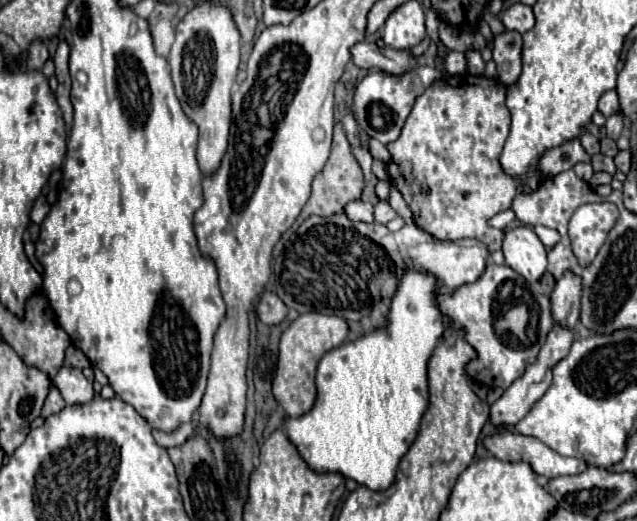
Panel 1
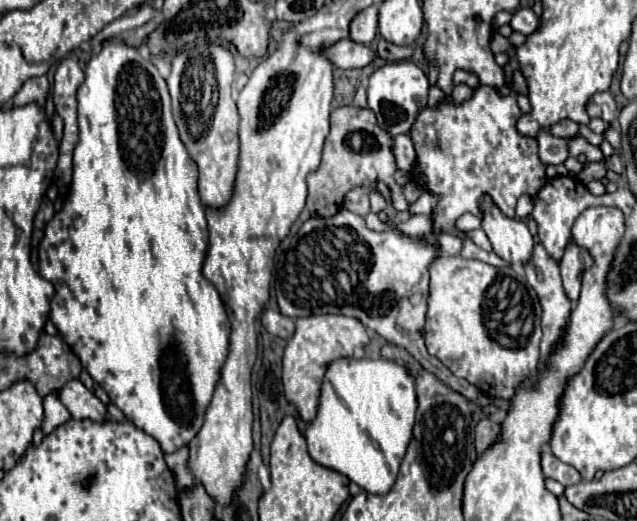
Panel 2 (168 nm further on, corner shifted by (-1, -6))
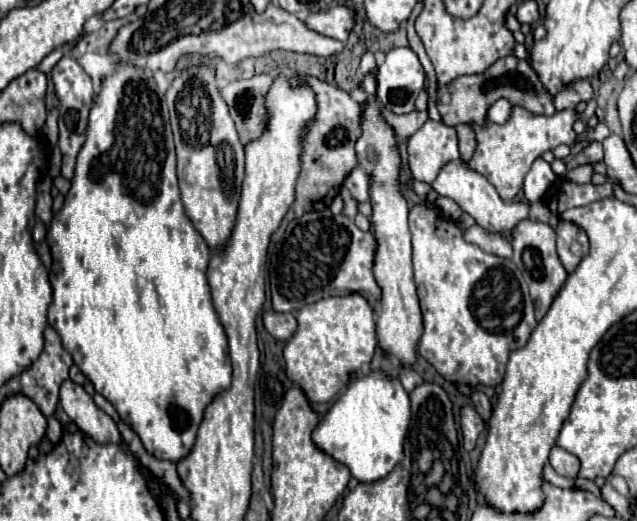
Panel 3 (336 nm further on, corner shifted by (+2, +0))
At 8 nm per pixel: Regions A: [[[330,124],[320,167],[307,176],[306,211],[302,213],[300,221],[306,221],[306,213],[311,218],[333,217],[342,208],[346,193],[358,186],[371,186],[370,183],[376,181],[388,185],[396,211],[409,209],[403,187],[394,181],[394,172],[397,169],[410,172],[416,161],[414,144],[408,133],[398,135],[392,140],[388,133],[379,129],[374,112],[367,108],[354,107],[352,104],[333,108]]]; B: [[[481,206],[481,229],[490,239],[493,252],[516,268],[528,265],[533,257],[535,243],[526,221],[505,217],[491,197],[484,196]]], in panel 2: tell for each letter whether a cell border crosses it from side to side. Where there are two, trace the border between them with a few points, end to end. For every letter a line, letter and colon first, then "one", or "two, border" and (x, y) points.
A: two, border (393, 140), (390, 150), (397, 168)
B: one

